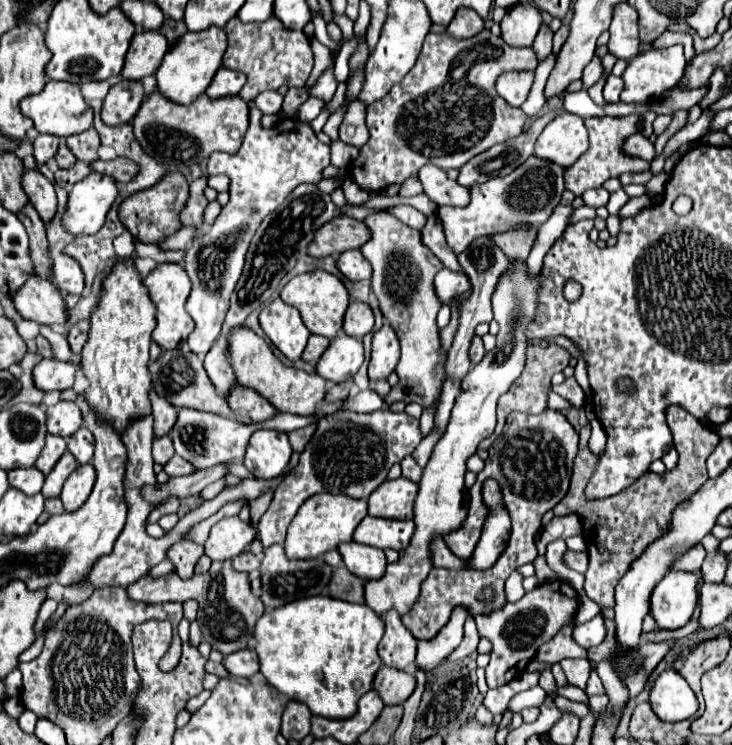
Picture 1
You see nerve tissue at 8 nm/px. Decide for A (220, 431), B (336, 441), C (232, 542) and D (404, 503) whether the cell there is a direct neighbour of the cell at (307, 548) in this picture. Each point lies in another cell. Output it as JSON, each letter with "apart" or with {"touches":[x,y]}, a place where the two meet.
{"A":"apart","B":{"touches":[313,495]},"C":"apart","D":{"touches":[367,506]}}

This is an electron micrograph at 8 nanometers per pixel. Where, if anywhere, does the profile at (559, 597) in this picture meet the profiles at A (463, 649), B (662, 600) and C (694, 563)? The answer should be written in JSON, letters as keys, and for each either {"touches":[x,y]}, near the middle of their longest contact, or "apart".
{"A":{"touches":[477,627]},"B":"apart","C":"apart"}

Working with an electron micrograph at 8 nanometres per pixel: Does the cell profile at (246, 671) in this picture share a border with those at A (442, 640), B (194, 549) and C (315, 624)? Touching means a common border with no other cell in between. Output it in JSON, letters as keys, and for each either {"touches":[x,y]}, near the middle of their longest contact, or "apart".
{"A":"apart","B":"apart","C":{"touches":[258,660]}}

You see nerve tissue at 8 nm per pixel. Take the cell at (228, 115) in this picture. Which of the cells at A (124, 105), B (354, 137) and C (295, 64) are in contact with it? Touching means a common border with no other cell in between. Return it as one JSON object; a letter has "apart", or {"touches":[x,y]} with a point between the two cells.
{"A":{"touches":[137,111]},"B":"apart","C":{"touches":[243,99]}}

